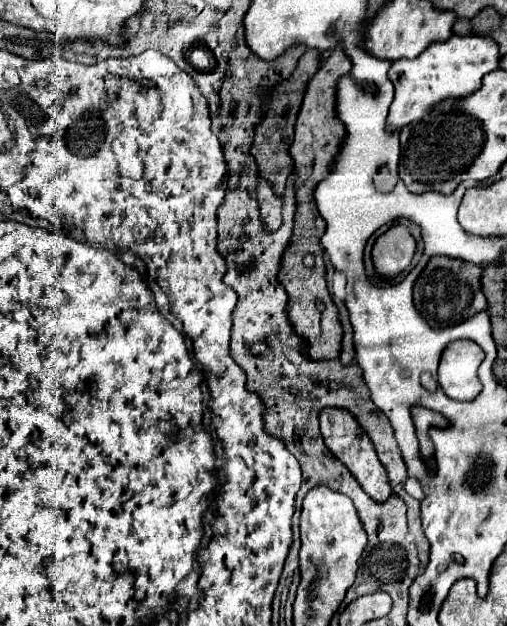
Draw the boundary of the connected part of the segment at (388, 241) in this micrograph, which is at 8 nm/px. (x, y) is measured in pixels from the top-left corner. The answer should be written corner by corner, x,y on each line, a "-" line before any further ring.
395,225
373,245
373,263
379,275
395,277
401,273
417,251
417,241
405,225

